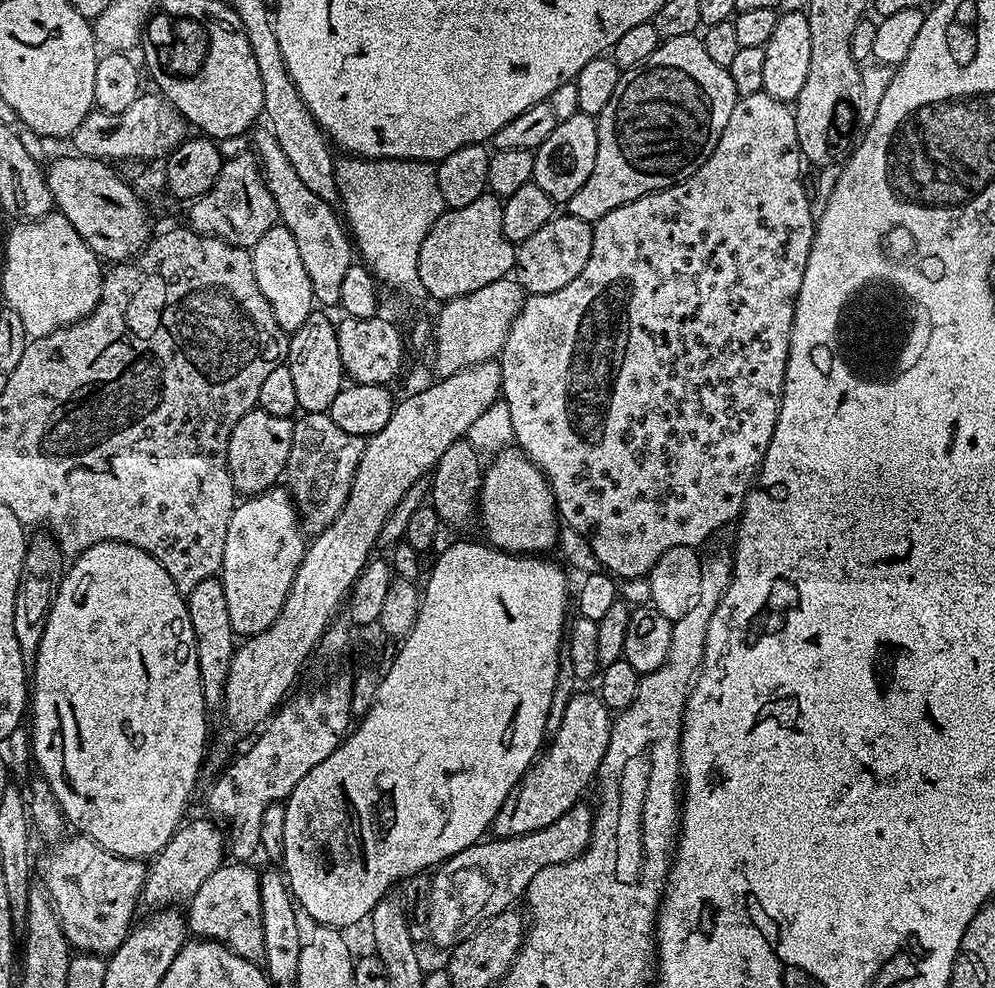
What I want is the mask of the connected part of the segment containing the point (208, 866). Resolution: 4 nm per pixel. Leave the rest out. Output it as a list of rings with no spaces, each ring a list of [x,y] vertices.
[[[206,818],[192,821],[189,819],[183,823],[170,842],[151,861],[142,894],[145,905],[150,905],[150,908],[169,907],[191,899],[199,886],[223,864],[226,858],[225,831],[222,828],[220,830],[213,819]]]

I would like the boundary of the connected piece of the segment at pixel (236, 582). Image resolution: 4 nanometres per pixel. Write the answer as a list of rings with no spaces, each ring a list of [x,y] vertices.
[[[277,486],[275,488],[268,488],[264,492],[257,494],[257,496],[241,499],[237,503],[236,508],[232,511],[230,526],[226,526],[226,550],[222,554],[222,566],[218,573],[220,585],[222,585],[226,594],[226,606],[230,613],[230,626],[237,637],[247,638],[262,634],[262,630],[269,628],[274,622],[274,618],[278,618],[278,614],[282,614],[282,606],[286,602],[286,596],[290,594],[290,586],[294,582],[294,574],[298,574],[298,566],[304,557],[305,547],[306,533],[300,523],[300,513],[296,511],[296,503],[292,500],[292,493],[288,491],[287,487]]]

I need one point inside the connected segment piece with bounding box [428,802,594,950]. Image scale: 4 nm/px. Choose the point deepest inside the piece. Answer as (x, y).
(484, 880)

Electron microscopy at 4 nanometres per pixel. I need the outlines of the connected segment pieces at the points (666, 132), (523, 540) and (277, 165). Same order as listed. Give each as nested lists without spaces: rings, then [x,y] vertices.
[[[693,34],[683,36],[682,38],[661,40],[658,47],[654,50],[654,54],[650,54],[650,58],[646,58],[646,62],[621,71],[618,78],[618,87],[615,88],[614,94],[610,97],[610,102],[606,102],[606,110],[602,110],[600,115],[596,117],[596,125],[598,126],[598,158],[594,158],[594,170],[590,170],[590,178],[586,178],[582,190],[578,190],[578,194],[574,194],[574,198],[567,200],[567,215],[595,222],[606,214],[610,214],[610,210],[614,210],[618,206],[626,206],[626,202],[634,202],[646,194],[660,192],[664,188],[674,186],[680,180],[690,178],[690,174],[698,171],[702,166],[702,162],[706,162],[706,158],[710,158],[714,146],[718,146],[718,138],[722,138],[722,130],[726,130],[726,126],[730,122],[730,114],[734,110],[737,99],[738,97],[734,90],[734,78],[730,78],[726,68],[718,66],[718,62],[710,59],[710,54],[706,54],[706,46],[699,35]]]
[[[518,446],[500,449],[491,457],[492,465],[483,469],[482,520],[484,516],[484,532],[487,543],[493,548],[501,548],[504,552],[517,554],[544,554],[547,548],[555,549],[562,527],[556,510],[556,496],[544,472]]]
[[[263,131],[256,136],[254,152],[266,186],[276,203],[279,219],[290,230],[290,234],[294,234],[298,254],[302,254],[302,266],[306,266],[307,276],[310,278],[313,299],[319,305],[321,303],[321,307],[337,307],[341,298],[343,275],[354,263],[354,244],[350,233],[342,223],[337,209],[322,202],[322,198],[318,198],[318,194],[311,192],[302,183],[302,178],[298,178],[294,166],[290,166],[290,158],[282,154],[282,146],[278,146],[271,131]]]

